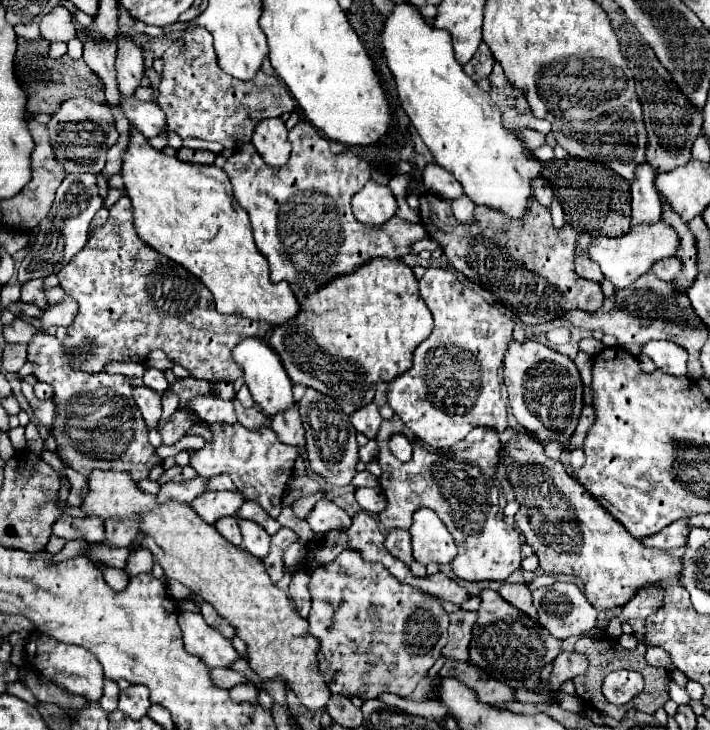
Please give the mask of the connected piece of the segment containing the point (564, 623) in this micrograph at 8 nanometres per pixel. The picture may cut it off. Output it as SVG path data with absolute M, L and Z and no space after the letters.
M557 581L549 587L541 587L533 591L533 603L539 611L541 625L555 637L555 639L567 639L567 637L579 637L589 633L595 627L597 621L597 609L585 599L585 593L575 583L563 583Z

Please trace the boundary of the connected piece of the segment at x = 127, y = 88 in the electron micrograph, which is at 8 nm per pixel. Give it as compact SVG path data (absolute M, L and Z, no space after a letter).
M121 39L119 43L119 53L117 53L117 85L119 93L123 97L133 97L135 89L141 87L141 79L145 73L143 67L143 53L141 47L135 43Z

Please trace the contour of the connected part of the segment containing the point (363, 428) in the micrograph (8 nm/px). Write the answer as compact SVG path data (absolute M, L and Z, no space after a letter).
M371 403L371 405L355 411L351 415L351 423L353 423L357 433L363 433L367 439L375 439L379 425L381 425L381 415L379 415L377 405Z

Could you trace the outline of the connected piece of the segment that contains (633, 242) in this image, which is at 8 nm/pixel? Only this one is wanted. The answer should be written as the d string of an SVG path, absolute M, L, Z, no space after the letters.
M663 221L655 225L639 225L631 229L623 237L595 237L587 249L589 259L595 261L605 278L613 283L615 289L625 289L629 287L637 277L641 277L645 271L651 269L651 263L663 259L663 257L673 257L679 245L677 233Z

